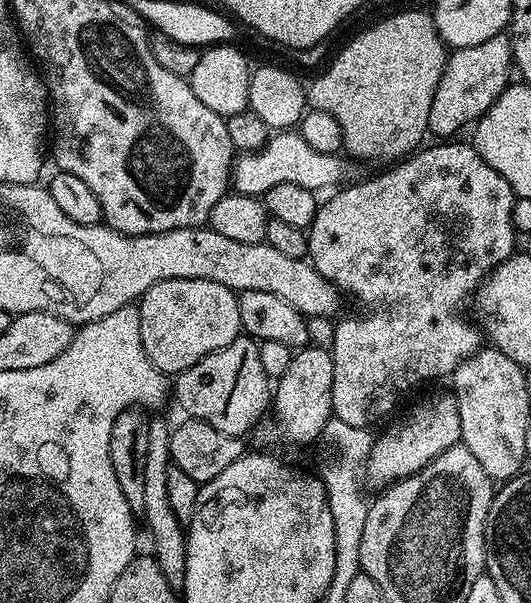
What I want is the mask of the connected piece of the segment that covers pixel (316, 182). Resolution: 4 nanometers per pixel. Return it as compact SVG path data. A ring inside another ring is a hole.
M279 130L260 148L242 153L234 161L233 188L247 196L258 197L273 190L273 186L281 186L281 182L294 182L296 186L305 186L314 193L318 193L319 188L334 189L344 183L343 160L342 155L321 154L321 150L313 150L313 146L309 146L309 142L305 142L305 138L301 138L298 131Z

